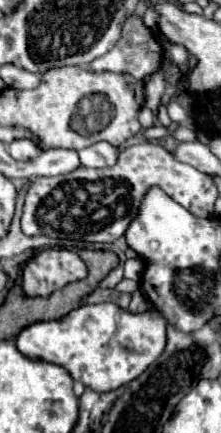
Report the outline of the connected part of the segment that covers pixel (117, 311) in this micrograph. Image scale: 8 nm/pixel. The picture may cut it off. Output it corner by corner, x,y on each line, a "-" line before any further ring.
115,302
87,304
71,310
65,318
53,322
35,322
17,336
21,354
59,364
69,370
73,380
83,382
93,392
111,392
133,382
165,350
167,322
159,310
149,306
141,314
119,308

